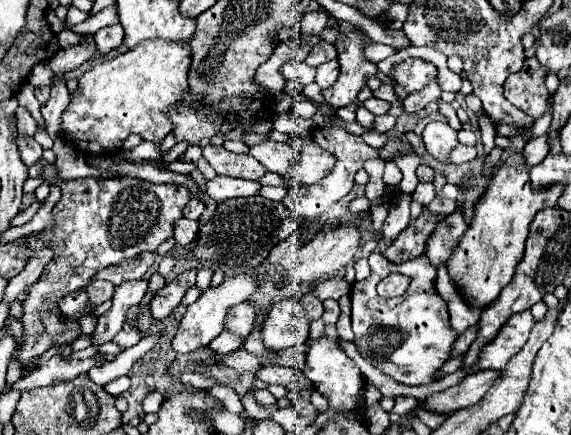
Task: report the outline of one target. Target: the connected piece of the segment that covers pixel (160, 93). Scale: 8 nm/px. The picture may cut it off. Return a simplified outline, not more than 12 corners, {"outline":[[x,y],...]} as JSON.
{"outline":[[145,40],[79,78],[61,132],[89,156],[159,144],[189,44]]}

